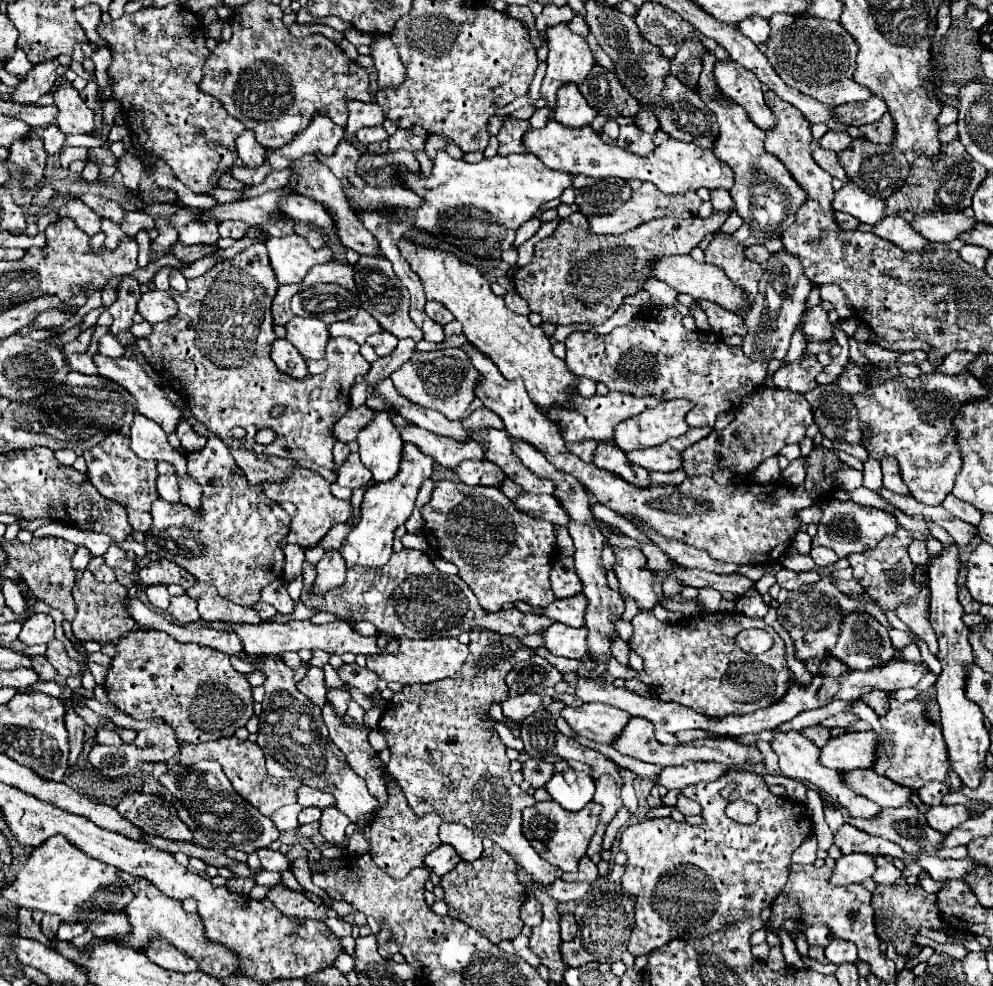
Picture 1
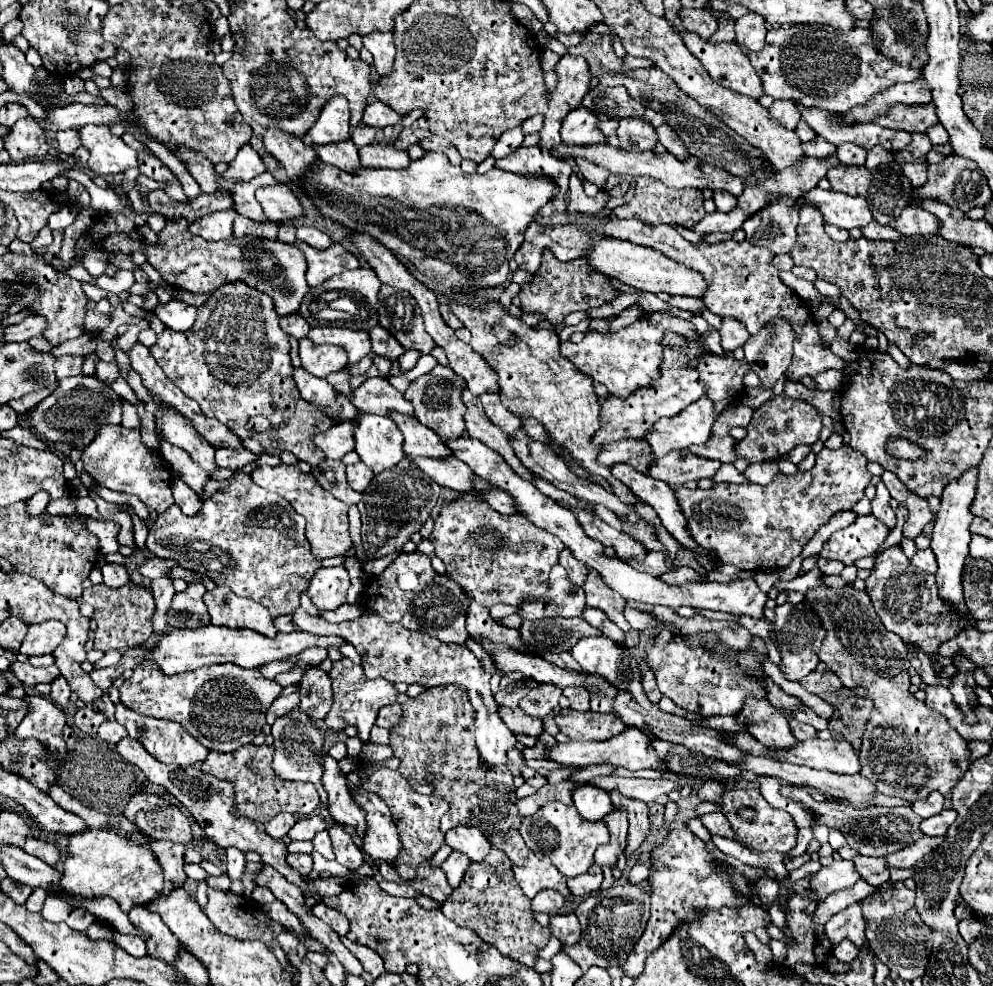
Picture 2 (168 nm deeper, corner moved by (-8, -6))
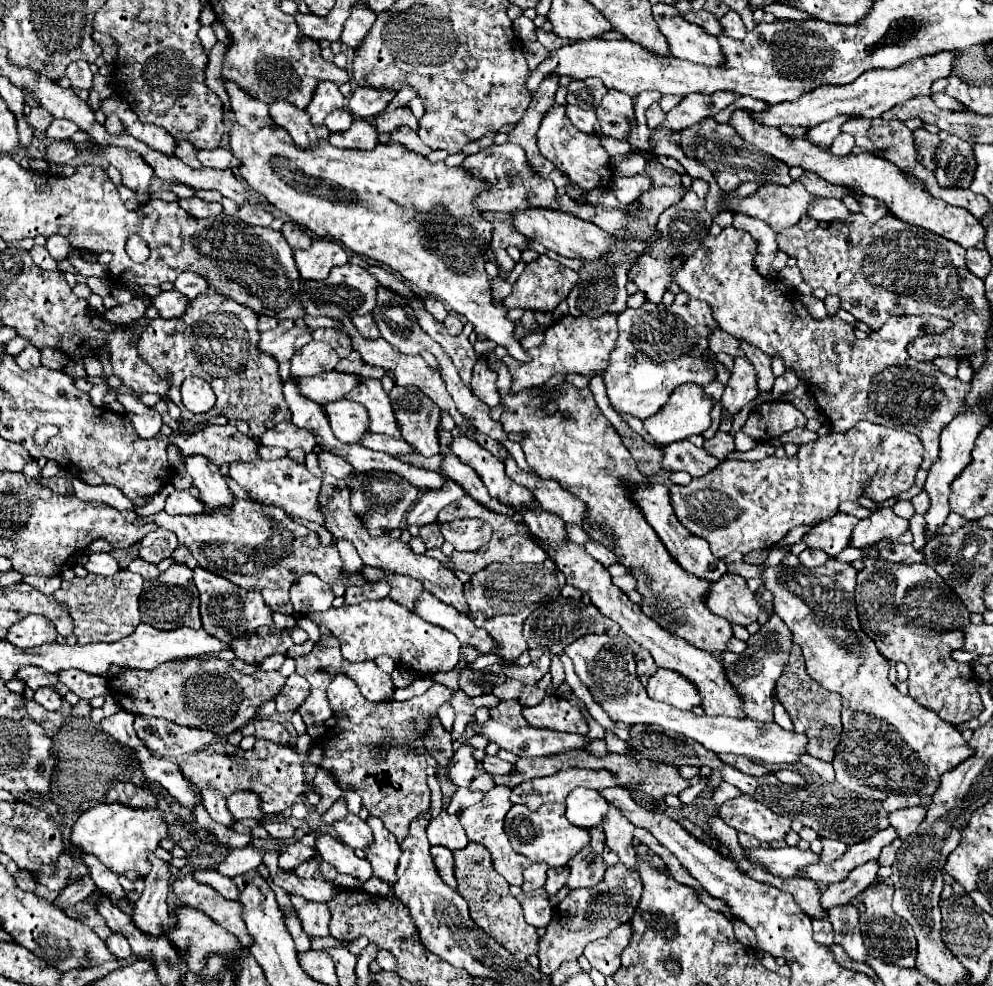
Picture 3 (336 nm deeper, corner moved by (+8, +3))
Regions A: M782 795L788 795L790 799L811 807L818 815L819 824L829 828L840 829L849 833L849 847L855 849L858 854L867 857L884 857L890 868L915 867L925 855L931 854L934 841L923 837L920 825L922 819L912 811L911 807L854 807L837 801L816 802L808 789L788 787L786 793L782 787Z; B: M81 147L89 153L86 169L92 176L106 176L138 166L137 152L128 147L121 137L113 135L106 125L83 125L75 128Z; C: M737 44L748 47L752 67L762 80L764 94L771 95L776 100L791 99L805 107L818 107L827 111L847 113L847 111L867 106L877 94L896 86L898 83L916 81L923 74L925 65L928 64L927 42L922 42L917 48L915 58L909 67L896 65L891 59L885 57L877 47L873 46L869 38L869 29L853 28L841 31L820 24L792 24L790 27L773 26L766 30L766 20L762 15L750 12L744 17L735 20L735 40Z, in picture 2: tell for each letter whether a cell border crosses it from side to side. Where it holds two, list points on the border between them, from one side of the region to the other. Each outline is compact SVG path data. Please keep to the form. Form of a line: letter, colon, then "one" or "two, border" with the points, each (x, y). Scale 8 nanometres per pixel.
A: two, border (922, 837), (917, 838), (903, 849), (884, 857)
B: one
C: two, border (767, 31), (763, 47), (758, 51), (751, 52)

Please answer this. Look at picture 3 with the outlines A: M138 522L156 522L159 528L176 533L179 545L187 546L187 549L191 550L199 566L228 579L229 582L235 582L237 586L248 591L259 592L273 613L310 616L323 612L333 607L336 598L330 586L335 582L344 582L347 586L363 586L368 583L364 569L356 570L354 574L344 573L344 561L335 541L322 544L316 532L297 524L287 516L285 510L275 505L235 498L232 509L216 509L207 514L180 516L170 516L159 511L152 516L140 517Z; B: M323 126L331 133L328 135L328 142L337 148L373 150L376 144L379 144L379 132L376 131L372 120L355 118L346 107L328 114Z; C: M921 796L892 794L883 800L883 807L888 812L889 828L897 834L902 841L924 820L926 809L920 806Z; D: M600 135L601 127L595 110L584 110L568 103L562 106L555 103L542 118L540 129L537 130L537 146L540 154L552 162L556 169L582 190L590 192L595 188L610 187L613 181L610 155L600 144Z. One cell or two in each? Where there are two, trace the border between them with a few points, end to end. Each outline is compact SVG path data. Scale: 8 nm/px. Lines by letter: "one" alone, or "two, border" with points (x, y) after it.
A: two, border (330, 585), (313, 573), (303, 573), (289, 587), (288, 591), (289, 601), (294, 612)
B: two, border (355, 118), (347, 129), (330, 132)
C: two, border (918, 805), (901, 807), (888, 812)
D: two, border (564, 105), (565, 115), (576, 127), (582, 131), (599, 136)

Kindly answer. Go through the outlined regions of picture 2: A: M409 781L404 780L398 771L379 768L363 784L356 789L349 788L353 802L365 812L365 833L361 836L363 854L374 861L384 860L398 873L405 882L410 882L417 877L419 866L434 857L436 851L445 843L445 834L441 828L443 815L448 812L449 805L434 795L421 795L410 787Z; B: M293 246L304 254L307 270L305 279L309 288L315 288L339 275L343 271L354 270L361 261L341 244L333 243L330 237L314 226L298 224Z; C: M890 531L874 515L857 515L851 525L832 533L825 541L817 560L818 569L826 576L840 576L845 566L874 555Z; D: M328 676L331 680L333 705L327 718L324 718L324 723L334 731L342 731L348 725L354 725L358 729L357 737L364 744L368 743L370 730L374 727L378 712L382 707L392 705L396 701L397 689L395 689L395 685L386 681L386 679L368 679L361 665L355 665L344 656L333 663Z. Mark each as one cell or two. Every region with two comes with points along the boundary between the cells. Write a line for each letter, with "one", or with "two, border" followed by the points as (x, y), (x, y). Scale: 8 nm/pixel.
A: two, border (363, 785), (364, 788), (377, 794), (387, 805), (395, 825), (400, 847), (391, 863)
B: two, border (297, 240), (304, 240), (318, 249), (325, 249), (333, 243)
C: two, border (820, 557), (834, 558), (839, 560), (844, 566)
D: one

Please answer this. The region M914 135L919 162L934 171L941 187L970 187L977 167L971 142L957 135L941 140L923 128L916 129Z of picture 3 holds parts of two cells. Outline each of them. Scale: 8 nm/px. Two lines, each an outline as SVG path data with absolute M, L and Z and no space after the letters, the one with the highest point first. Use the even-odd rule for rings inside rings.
M923 128L914 131L917 157L927 170L935 171L935 150L941 139L937 134L929 134Z
M948 135L935 150L935 162L934 174L941 187L969 188L972 184L977 162L971 142Z

